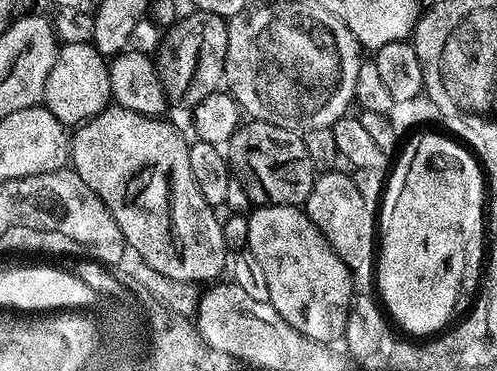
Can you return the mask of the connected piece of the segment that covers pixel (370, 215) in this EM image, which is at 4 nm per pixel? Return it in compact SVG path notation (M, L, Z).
M322 171L314 178L314 186L306 200L304 211L310 217L311 223L317 227L324 239L340 255L340 259L348 266L351 274L371 272L376 261L376 213L375 210L364 203L360 191L356 191L356 183L349 172L338 173L339 171Z

